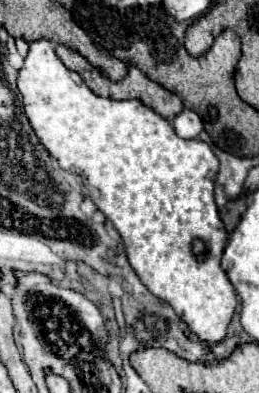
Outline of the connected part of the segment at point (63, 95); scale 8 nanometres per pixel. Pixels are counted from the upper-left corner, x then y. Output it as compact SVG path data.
M39 39L39 41L33 41L29 45L29 53L27 53L25 63L23 63L21 71L19 71L17 85L19 85L19 91L23 95L23 109L25 109L27 117L29 117L29 123L31 123L33 131L37 133L39 141L45 145L45 149L51 153L51 157L55 157L59 161L61 169L73 171L73 167L75 167L75 171L79 173L79 177L83 181L85 195L91 197L91 201L103 211L103 215L115 225L115 229L123 237L127 259L129 259L131 267L135 269L135 273L139 275L139 279L143 281L143 285L153 295L157 295L159 299L167 301L175 309L175 313L189 325L189 329L193 333L197 333L197 337L201 341L207 341L207 343L219 343L219 341L223 341L227 337L229 323L231 323L233 313L237 309L237 291L231 285L231 281L227 279L225 271L221 269L221 253L225 249L227 231L225 231L225 225L223 225L223 221L219 217L219 209L217 209L217 203L215 203L215 197L213 197L213 187L215 187L215 179L219 171L219 159L215 157L215 153L211 151L211 147L207 143L203 143L201 139L181 139L173 131L173 125L165 117L157 115L151 107L145 107L139 99L115 101L115 99L105 99L105 97L95 95L93 91L89 91L89 87L85 87L85 81L81 79L81 75L77 75L75 71L69 71L61 63L61 59L57 59L57 53L55 53L55 49L51 47L51 43L47 39Z

